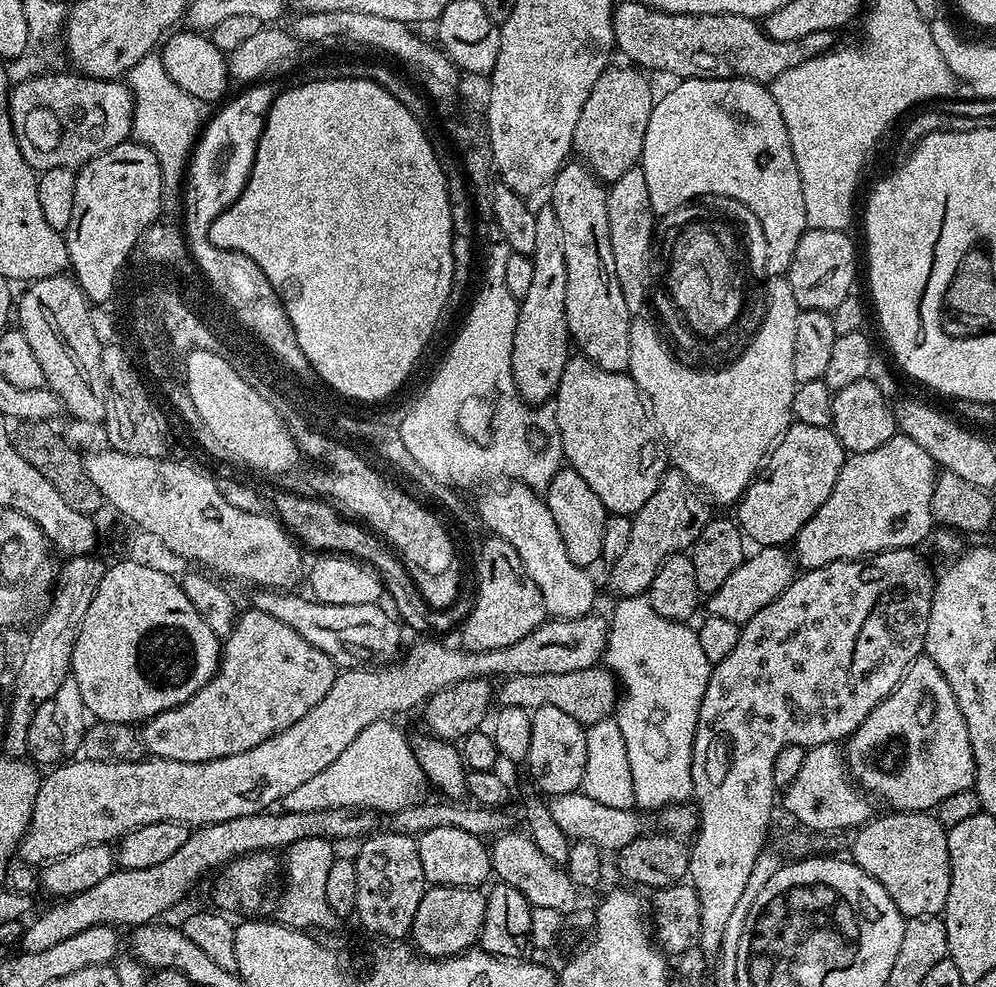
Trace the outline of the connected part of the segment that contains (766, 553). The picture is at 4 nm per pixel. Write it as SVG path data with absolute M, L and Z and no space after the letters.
M777 546L761 547L753 556L751 553L741 562L738 570L734 570L734 574L730 574L730 578L726 578L726 582L722 582L722 586L718 586L718 590L707 597L707 615L727 618L728 621L743 626L750 618L754 618L754 614L758 614L758 610L762 610L762 606L770 606L770 602L774 602L774 598L778 598L778 594L782 594L782 590L786 590L786 586L790 586L794 579L793 557L784 552L787 551Z

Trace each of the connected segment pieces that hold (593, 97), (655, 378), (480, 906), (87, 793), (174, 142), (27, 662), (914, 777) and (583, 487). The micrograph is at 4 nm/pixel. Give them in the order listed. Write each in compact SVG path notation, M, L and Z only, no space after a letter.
M609 66L604 69L598 82L594 82L594 90L590 90L590 98L586 98L586 106L582 106L582 115L578 117L572 143L575 155L581 156L577 157L584 167L608 186L622 178L626 170L639 165L654 103L652 88L644 77L647 75L639 67L624 67L628 68Z
M787 275L771 277L767 282L768 305L764 308L764 321L757 326L744 353L729 368L720 368L717 372L699 372L696 366L689 366L677 358L673 349L664 345L659 330L650 321L636 318L630 326L627 373L650 409L655 427L666 445L671 467L683 474L701 493L729 506L735 505L751 486L768 453L793 423L792 399L797 385L794 378L794 329L798 327L801 309L798 302L794 302L794 290L790 290Z
M445 884L425 887L422 902L418 902L418 914L414 914L410 940L420 947L419 955L425 958L458 956L479 941L485 914L486 896L480 888Z
M589 614L582 618L558 620L545 619L522 642L514 642L514 646L502 646L502 650L482 650L469 652L463 646L451 648L448 644L439 644L439 639L424 638L421 644L405 651L395 662L383 666L361 666L341 671L336 680L326 690L326 698L314 706L294 726L286 726L278 734L266 738L266 742L258 742L250 750L242 750L242 754L230 754L226 758L214 758L206 762L174 762L145 758L134 762L94 762L77 758L61 762L51 769L52 772L43 777L38 790L38 798L34 802L32 817L28 829L20 839L19 859L28 864L43 866L50 860L57 860L74 850L82 850L95 844L111 845L120 837L136 828L150 826L154 822L173 820L189 826L203 826L230 822L230 818L246 818L246 814L258 814L269 811L279 805L302 782L314 778L321 770L326 770L366 726L385 718L392 718L395 712L408 712L412 707L423 705L436 692L457 684L463 680L473 680L479 676L485 678L507 678L522 674L570 674L573 670L590 670L597 667L604 659L604 651L608 645L608 620L605 617Z
M150 54L142 58L142 62L135 64L126 74L126 83L132 91L134 102L132 136L139 143L154 150L154 158L158 158L162 178L161 209L166 214L168 212L177 215L183 205L183 183L188 162L202 131L201 101L186 94L182 86L176 85L170 79L170 74L166 74L166 66L162 66L162 58L158 54Z
M95 555L71 556L65 559L56 578L54 594L45 607L45 614L32 628L28 636L28 645L24 648L24 657L16 668L16 681L12 684L12 700L7 701L8 717L2 729L4 736L3 755L9 758L27 757L26 741L30 731L30 718L42 702L55 700L58 686L66 683L66 677L72 671L74 642L78 642L78 630L90 608L91 599L97 593L99 582L105 577L107 563L96 559Z
M923 654L909 666L899 686L882 703L874 706L874 710L870 710L866 722L858 726L847 744L846 764L851 779L869 797L877 796L885 800L889 809L898 812L935 810L942 798L958 794L958 790L972 788L976 782L976 763L970 746L970 734L966 730L962 710L958 710L954 690L950 690L950 682L946 682L942 670L938 670L932 659Z
M562 466L554 474L546 489L548 509L558 526L558 534L562 534L562 542L566 545L566 554L570 554L570 562L579 568L591 569L595 560L602 557L602 533L606 530L606 522L610 515L602 506L598 494L590 490L590 485L583 480L573 468Z

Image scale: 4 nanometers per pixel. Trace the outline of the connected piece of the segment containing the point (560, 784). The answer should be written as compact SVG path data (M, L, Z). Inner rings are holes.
M542 706L532 712L528 772L545 797L570 794L583 785L586 774L586 728L558 706Z

